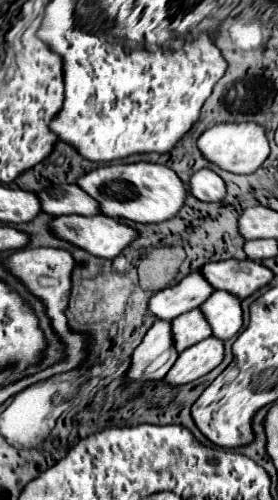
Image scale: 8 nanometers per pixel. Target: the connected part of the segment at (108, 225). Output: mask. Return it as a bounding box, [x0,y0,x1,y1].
[50,214,140,258]

